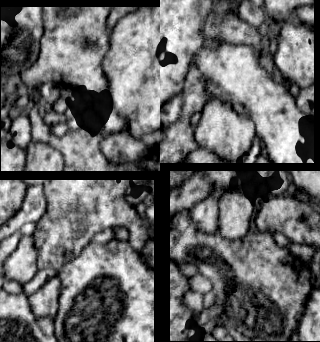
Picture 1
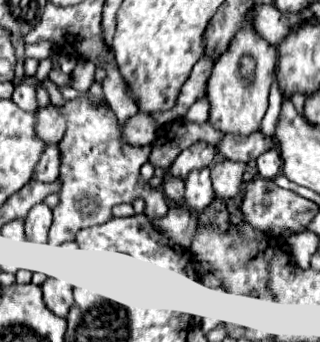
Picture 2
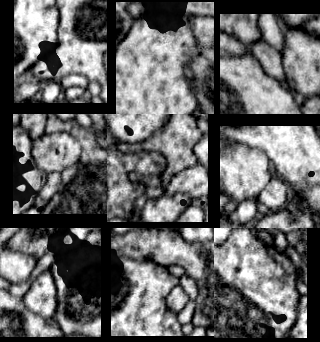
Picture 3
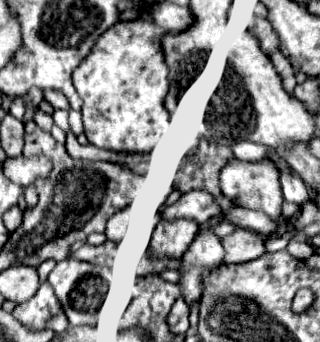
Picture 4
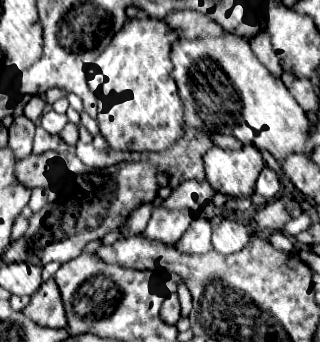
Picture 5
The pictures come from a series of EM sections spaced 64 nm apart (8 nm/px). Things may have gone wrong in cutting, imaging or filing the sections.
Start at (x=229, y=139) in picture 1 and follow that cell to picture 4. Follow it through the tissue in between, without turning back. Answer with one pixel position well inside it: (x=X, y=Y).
(x=251, y=185)

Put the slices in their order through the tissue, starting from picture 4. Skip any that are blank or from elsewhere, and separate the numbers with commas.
4, 5, 3, 1, 2

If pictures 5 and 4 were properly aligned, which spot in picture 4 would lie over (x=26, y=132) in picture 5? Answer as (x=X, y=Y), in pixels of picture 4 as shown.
(x=14, y=128)

